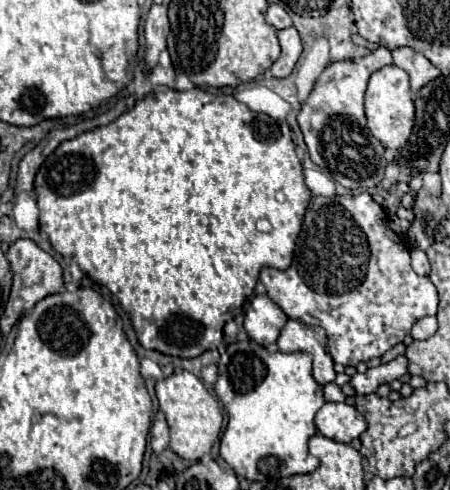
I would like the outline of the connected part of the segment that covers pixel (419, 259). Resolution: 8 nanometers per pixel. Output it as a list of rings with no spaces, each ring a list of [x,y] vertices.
[[[411,249],[411,267],[415,269],[417,275],[429,275],[429,259],[425,255],[425,251],[421,249]]]

